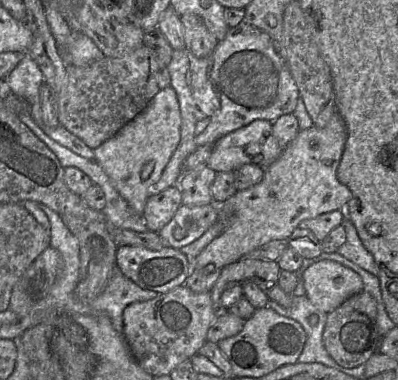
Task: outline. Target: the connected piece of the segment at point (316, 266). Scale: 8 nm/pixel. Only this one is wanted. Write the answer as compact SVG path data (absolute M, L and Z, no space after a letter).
M332 260L311 264L301 280L307 298L325 313L332 312L364 288L361 277L355 271Z

